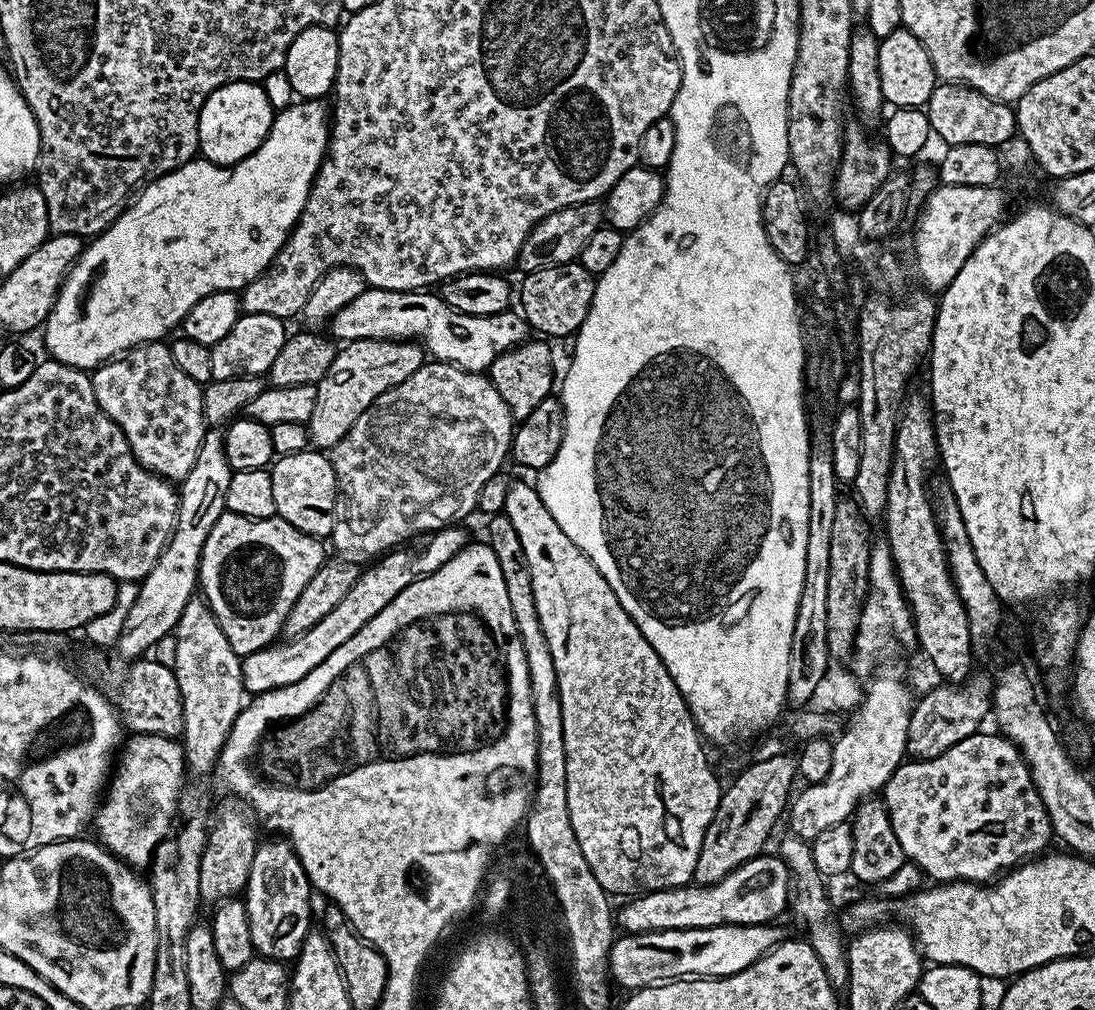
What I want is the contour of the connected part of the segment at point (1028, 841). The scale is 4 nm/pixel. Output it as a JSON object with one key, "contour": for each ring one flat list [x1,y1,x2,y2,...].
{"contour":[[981,730,975,732,970,738,962,738,962,742,958,742,958,746,950,746,950,750,946,750,946,754,938,754,938,758,933,760,909,759,901,764,898,770,894,770,894,774,883,786,882,799,888,811,890,822,894,826,894,834,898,834,898,842,902,846,905,857,915,863,925,877,933,876,933,881,955,882,957,880,967,880,974,884,992,882,1001,874,1039,857,1049,847,1047,844,1053,843,1052,823,1048,817,1046,806,1032,781,1032,775,1028,769,1028,763,1024,761,1024,755,1004,735,995,735,991,736,987,730]]}

